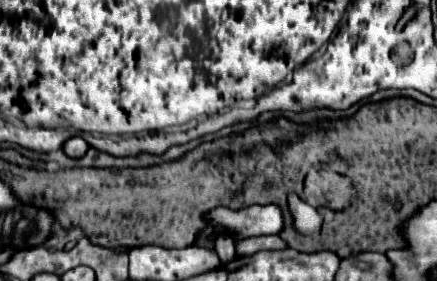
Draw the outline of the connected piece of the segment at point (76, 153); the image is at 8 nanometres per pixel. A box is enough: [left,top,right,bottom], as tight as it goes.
[64,136,88,158]

